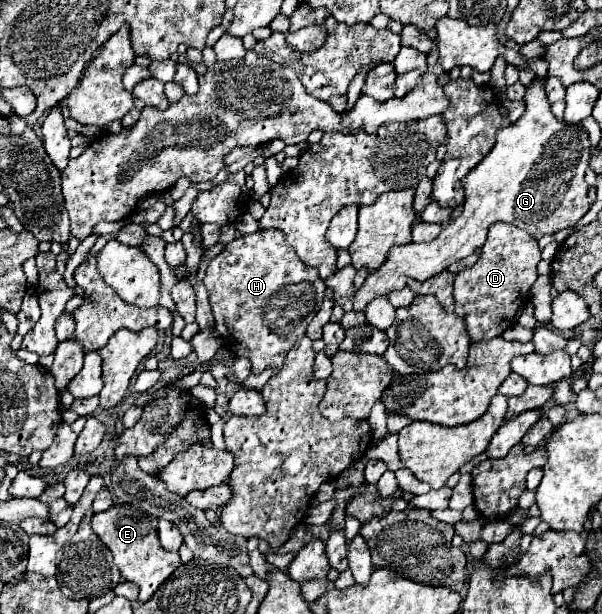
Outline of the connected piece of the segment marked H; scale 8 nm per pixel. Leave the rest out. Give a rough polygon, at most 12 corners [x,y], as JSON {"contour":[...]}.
{"contour":[[282,231],[206,269],[214,331],[252,373],[280,369],[326,283]]}

